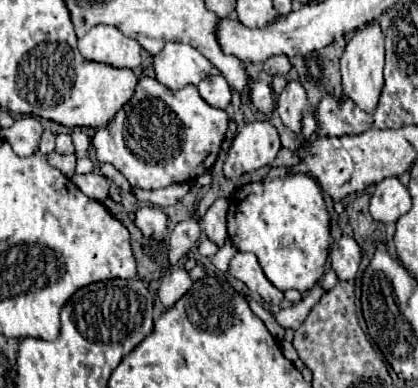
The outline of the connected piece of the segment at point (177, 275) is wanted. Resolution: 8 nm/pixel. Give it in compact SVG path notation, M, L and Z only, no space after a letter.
M179 267L179 269L171 269L159 285L159 299L165 307L171 307L175 301L179 301L189 289L191 289L193 281L189 277L189 273Z

